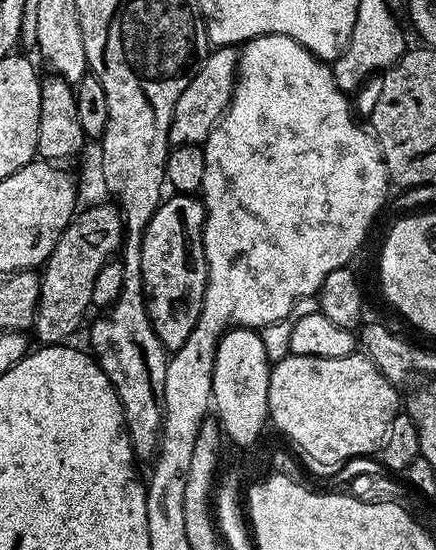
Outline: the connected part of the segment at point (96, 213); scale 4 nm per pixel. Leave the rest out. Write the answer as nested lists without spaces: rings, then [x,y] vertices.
[[[91,205],[82,213],[83,210],[67,226],[61,239],[57,239],[47,264],[41,269],[39,302],[33,322],[33,334],[40,346],[61,345],[72,340],[71,336],[78,331],[87,309],[92,308],[97,271],[120,252],[123,244],[125,230],[118,205]]]

